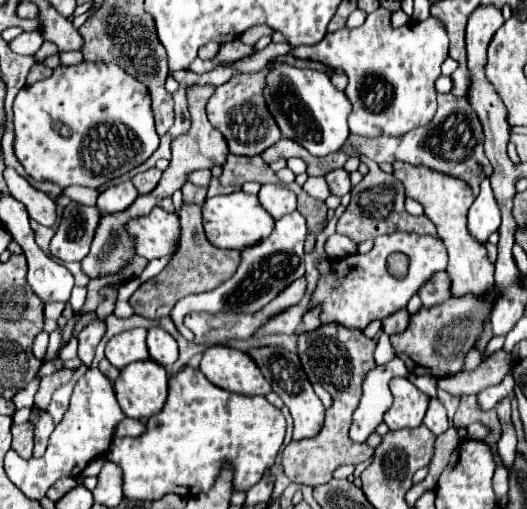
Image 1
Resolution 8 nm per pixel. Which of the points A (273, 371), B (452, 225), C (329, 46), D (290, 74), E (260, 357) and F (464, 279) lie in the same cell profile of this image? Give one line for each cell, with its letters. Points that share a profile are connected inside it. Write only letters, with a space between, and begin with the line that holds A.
A E
B F
C
D

